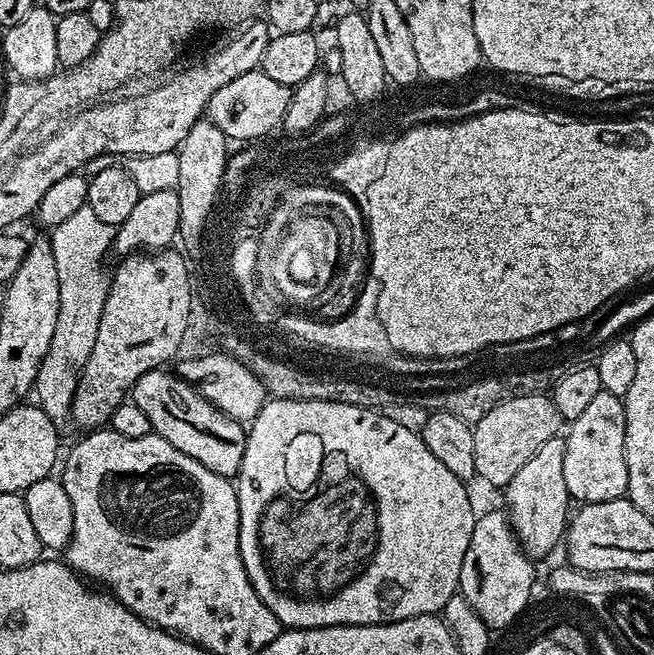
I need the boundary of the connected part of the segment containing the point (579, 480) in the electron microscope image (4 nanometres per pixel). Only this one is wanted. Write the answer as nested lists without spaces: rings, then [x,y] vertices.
[[[601,390],[586,406],[586,411],[567,425],[566,462],[562,474],[573,501],[597,504],[621,499],[628,490],[626,474],[626,410],[621,397]]]

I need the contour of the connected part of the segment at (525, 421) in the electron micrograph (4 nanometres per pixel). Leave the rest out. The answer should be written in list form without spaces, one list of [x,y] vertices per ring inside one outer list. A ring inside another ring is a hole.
[[[544,394],[511,396],[502,400],[490,414],[486,414],[473,427],[474,466],[476,475],[486,478],[493,486],[503,489],[534,458],[534,454],[562,428],[562,421],[554,402]]]

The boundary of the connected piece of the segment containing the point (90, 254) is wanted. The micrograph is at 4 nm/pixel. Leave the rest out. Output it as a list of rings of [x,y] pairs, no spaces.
[[[85,204],[54,228],[49,237],[58,275],[58,319],[51,348],[46,352],[46,358],[42,360],[42,366],[35,376],[33,391],[38,406],[57,426],[64,425],[64,422],[66,424],[71,417],[73,395],[80,373],[98,338],[98,327],[111,281],[107,275],[103,276],[97,263],[106,250],[109,251],[115,231],[115,227],[99,220],[92,208]]]

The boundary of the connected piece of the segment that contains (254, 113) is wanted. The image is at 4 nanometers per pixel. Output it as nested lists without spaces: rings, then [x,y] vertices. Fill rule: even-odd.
[[[257,68],[224,84],[208,100],[206,114],[227,136],[227,139],[234,142],[235,140],[252,142],[267,137],[275,124],[277,127],[278,120],[283,119],[284,112],[288,109],[289,100],[291,100],[289,87],[275,82],[269,75]]]

